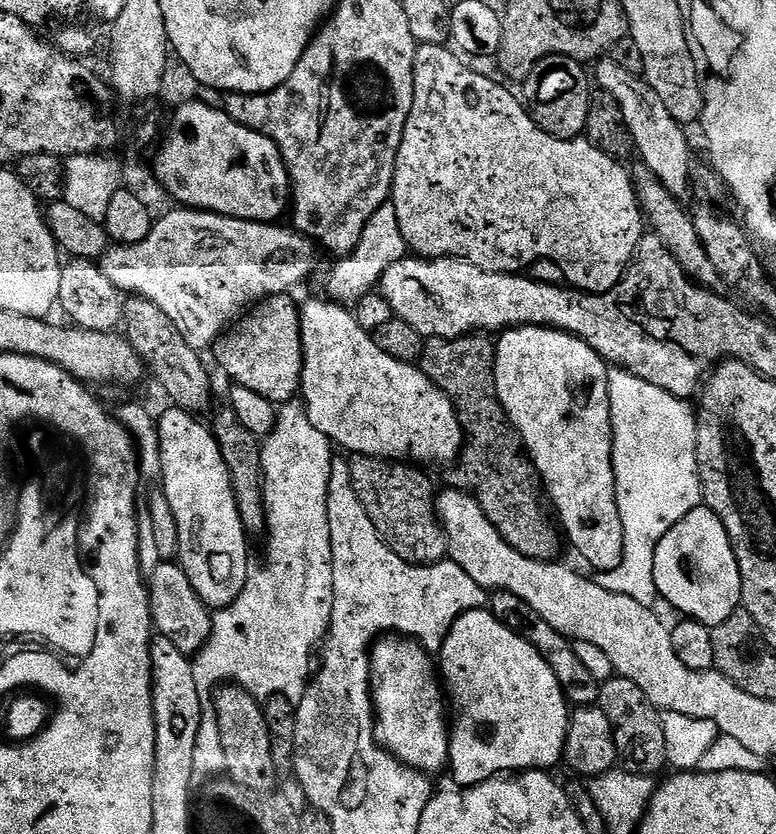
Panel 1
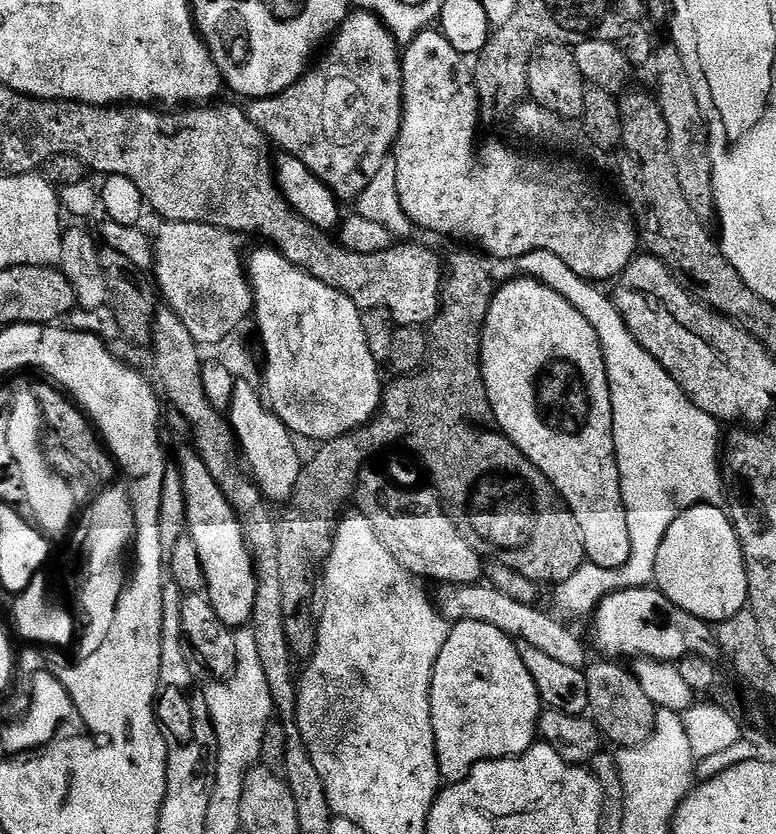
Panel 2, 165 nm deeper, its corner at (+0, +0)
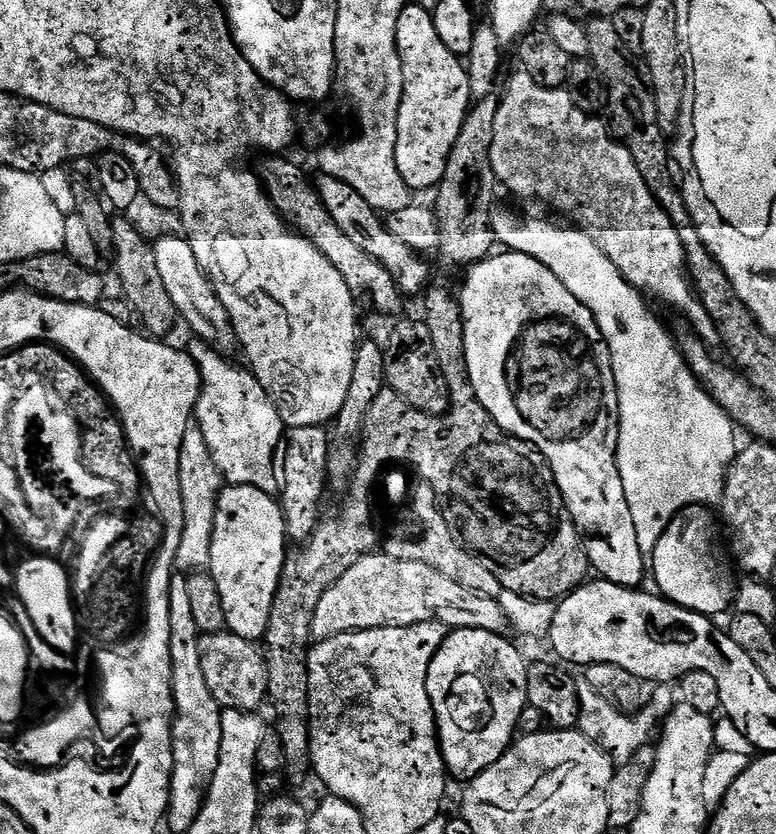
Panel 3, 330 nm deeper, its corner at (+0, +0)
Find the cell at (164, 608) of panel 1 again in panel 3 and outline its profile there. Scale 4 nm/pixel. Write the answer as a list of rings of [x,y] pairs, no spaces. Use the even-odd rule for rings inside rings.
[[[227,630],[209,632],[201,635],[200,657],[206,686],[210,686],[210,694],[214,694],[221,709],[256,712],[263,704],[265,707],[268,700],[268,662],[265,653],[253,641],[238,638],[238,634]]]

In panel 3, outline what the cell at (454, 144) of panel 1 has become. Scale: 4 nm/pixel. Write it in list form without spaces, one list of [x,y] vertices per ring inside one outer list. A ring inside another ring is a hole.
[[[409,2],[402,10],[396,27],[396,45],[402,62],[404,75],[404,93],[398,110],[398,142],[396,143],[396,161],[398,174],[402,174],[402,182],[413,190],[419,188],[435,189],[446,170],[446,162],[454,142],[464,125],[465,115],[473,101],[472,83],[468,77],[465,61],[454,55],[446,46],[442,46],[442,38],[438,38],[438,30],[434,30],[432,13],[426,7],[419,8],[416,2]]]

